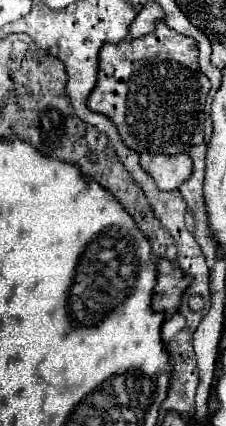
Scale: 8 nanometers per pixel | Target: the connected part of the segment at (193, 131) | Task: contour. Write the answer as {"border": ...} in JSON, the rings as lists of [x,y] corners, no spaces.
{"border":[[[158,20],[156,30],[142,38],[102,46],[98,80],[86,104],[92,112],[100,112],[116,124],[122,142],[130,150],[150,154],[188,154],[190,146],[198,146],[204,140],[204,104],[208,90],[210,80],[198,68],[198,48],[194,38],[182,36],[166,26],[164,20]]]}

